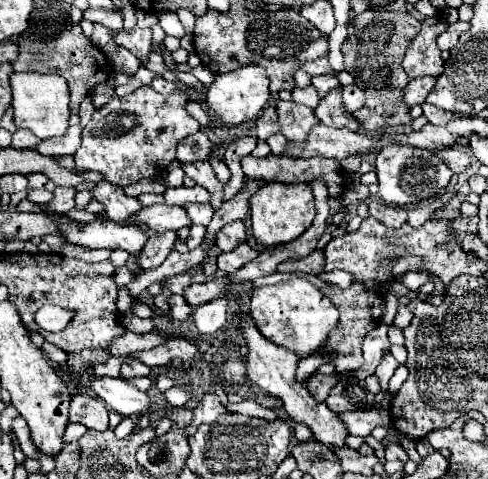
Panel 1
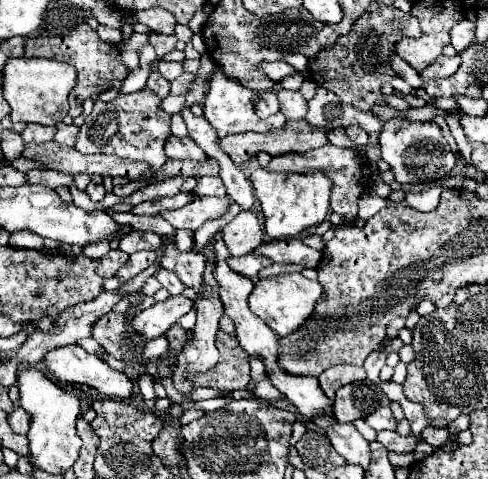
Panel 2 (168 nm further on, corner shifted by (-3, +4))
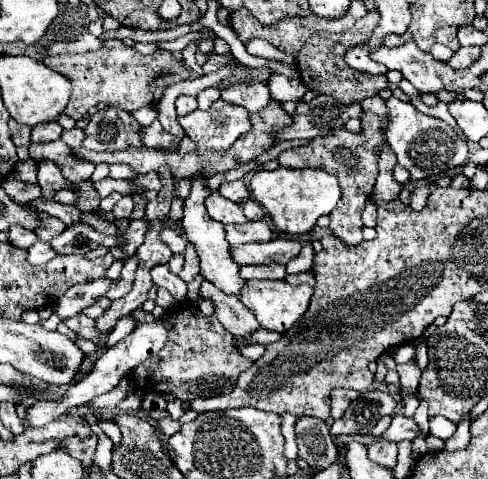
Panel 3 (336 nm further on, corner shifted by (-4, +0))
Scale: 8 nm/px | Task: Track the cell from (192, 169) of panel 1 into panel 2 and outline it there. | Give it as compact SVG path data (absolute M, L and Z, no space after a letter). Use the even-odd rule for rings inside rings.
M170 136L164 144L166 156L168 158L190 158L190 160L202 160L204 152L202 148L198 148L188 136L186 138L178 138L178 136Z

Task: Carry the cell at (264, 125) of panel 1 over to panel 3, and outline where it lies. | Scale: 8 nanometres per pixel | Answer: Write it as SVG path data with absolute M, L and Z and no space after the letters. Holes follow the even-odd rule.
M239 82L221 90L221 98L245 106L249 112L259 112L271 102L271 92L263 82Z

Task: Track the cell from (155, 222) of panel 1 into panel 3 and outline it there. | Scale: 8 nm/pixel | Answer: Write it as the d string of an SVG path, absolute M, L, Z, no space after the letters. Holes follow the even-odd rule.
M213 192L211 196L207 196L207 204L205 204L209 216L221 224L231 224L231 222L247 222L247 218L243 216L241 208L237 202L231 202L223 196L219 196L219 192Z

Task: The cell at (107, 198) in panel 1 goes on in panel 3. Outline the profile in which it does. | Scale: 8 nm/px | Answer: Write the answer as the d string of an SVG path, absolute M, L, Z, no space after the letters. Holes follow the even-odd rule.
M203 280L199 288L199 296L211 300L215 308L215 316L219 322L233 334L233 336L247 336L255 330L259 330L259 322L255 320L253 312L243 308L235 296L227 296L219 292L211 282Z

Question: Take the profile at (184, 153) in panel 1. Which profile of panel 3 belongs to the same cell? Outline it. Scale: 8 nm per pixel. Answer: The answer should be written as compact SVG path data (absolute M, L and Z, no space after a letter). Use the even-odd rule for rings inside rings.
M181 95L175 101L176 111L179 116L184 116L198 108L195 97Z

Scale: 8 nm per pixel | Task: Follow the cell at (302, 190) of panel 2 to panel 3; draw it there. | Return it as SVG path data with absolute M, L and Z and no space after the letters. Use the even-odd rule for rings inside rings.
M277 168L273 172L259 170L251 178L251 196L265 208L267 216L271 218L273 226L287 234L297 236L303 232L309 232L317 218L323 214L329 214L339 198L341 188L335 180L335 176L321 172L321 170L289 170L289 168Z

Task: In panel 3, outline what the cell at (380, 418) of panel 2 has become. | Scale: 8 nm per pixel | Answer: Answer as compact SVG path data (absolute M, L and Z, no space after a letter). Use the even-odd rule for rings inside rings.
M393 414L391 416L391 424L389 428L381 434L385 440L391 442L401 442L401 440L413 440L419 436L419 428L415 424L415 420L409 420L401 414Z

